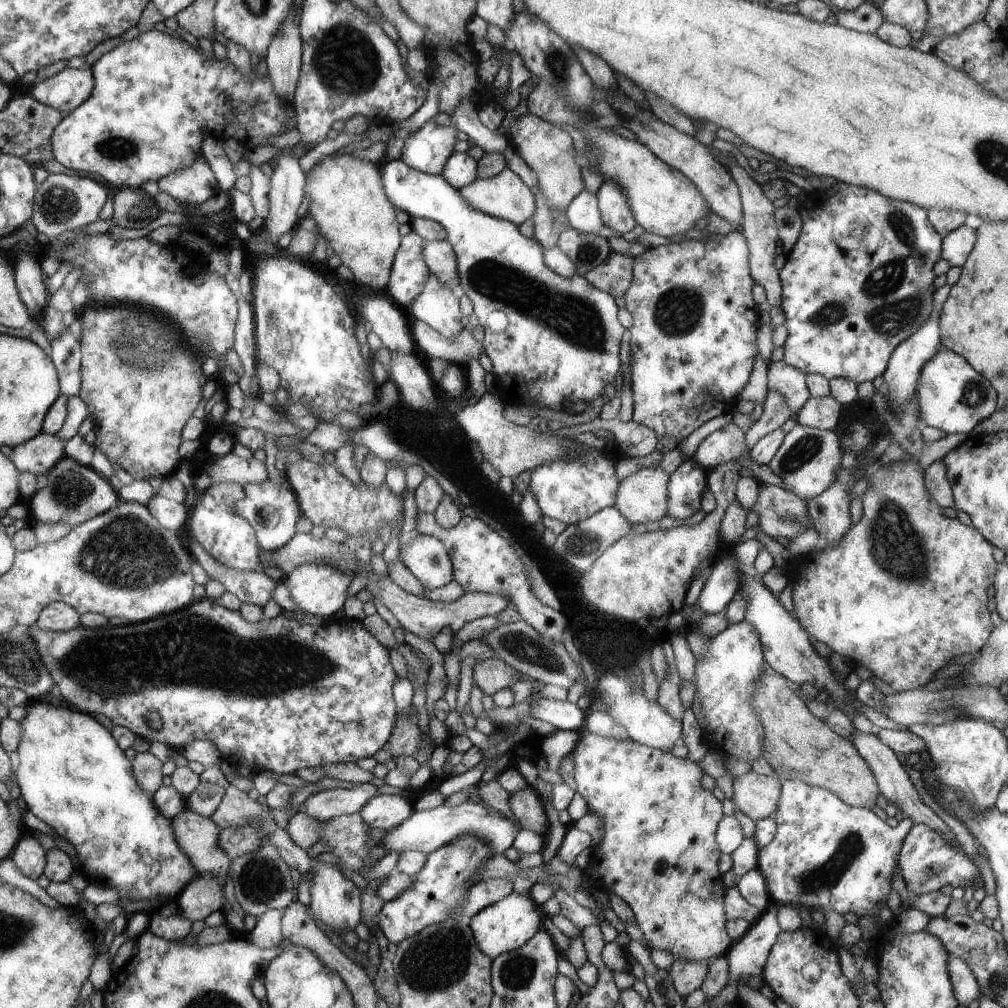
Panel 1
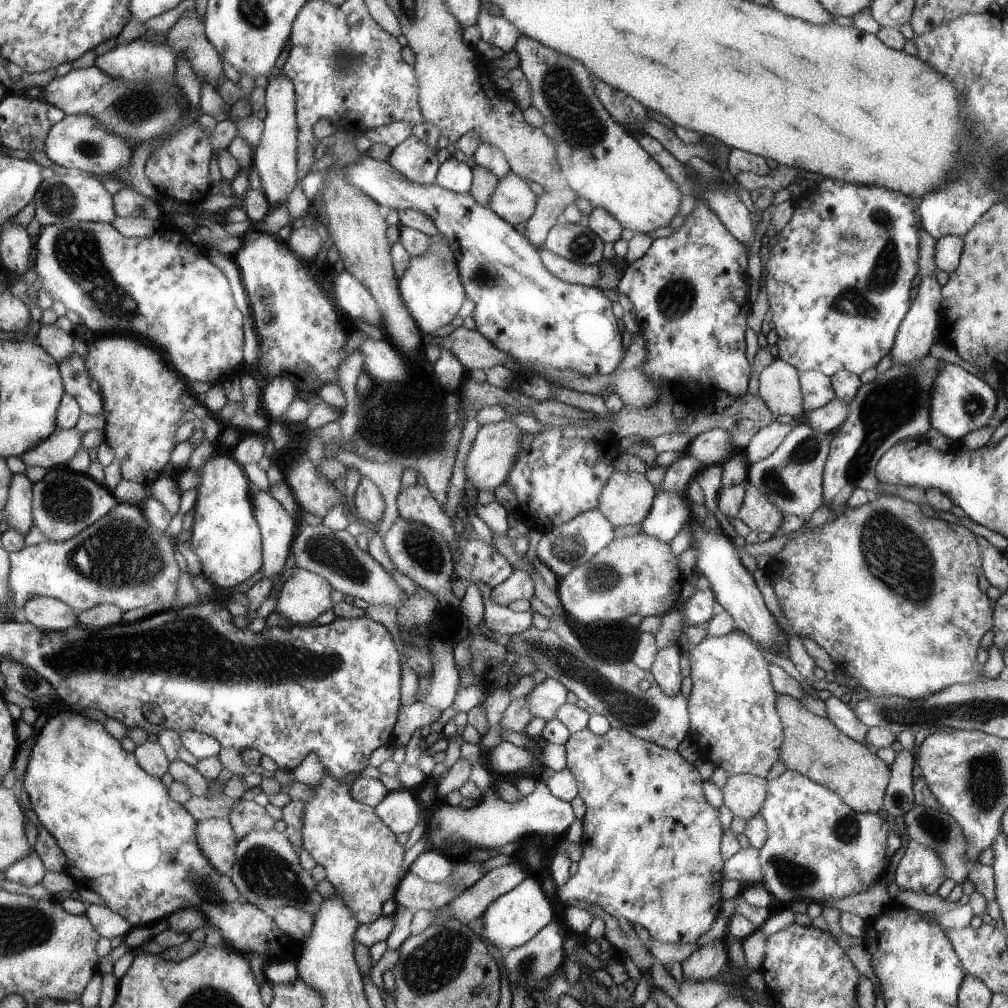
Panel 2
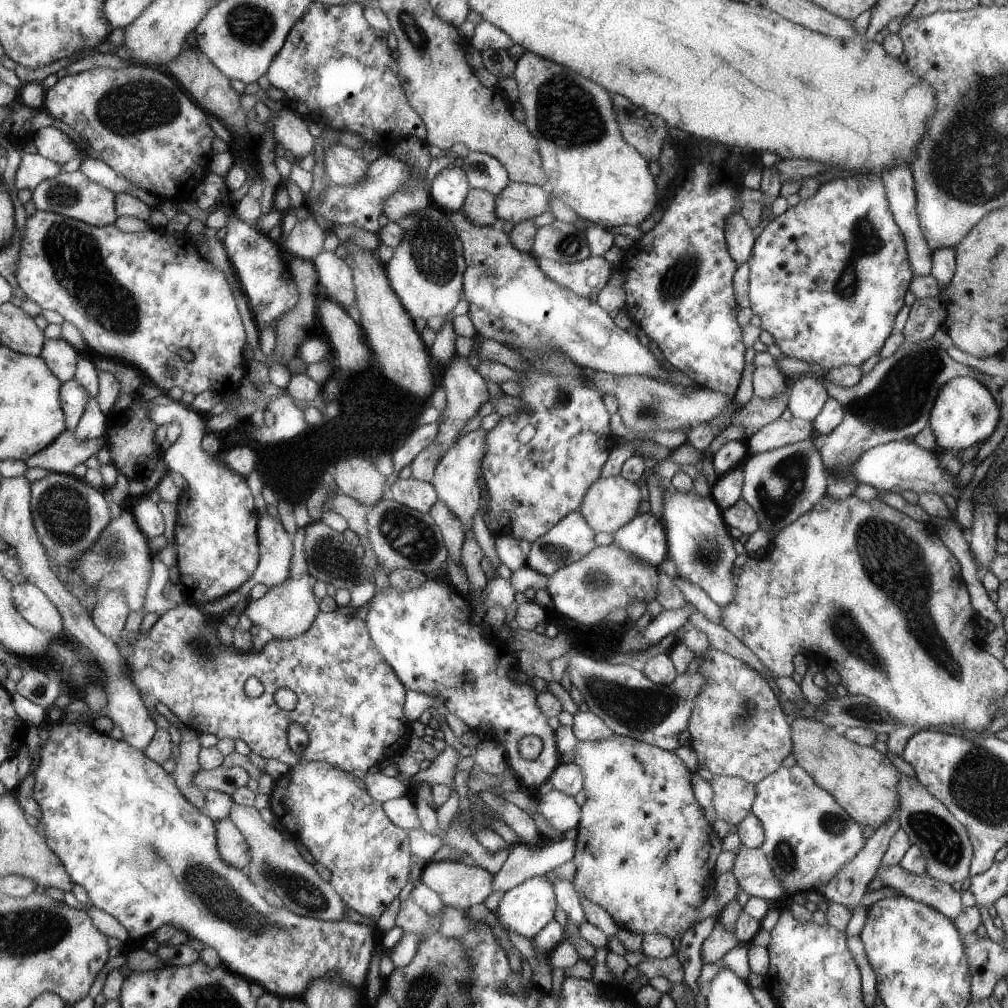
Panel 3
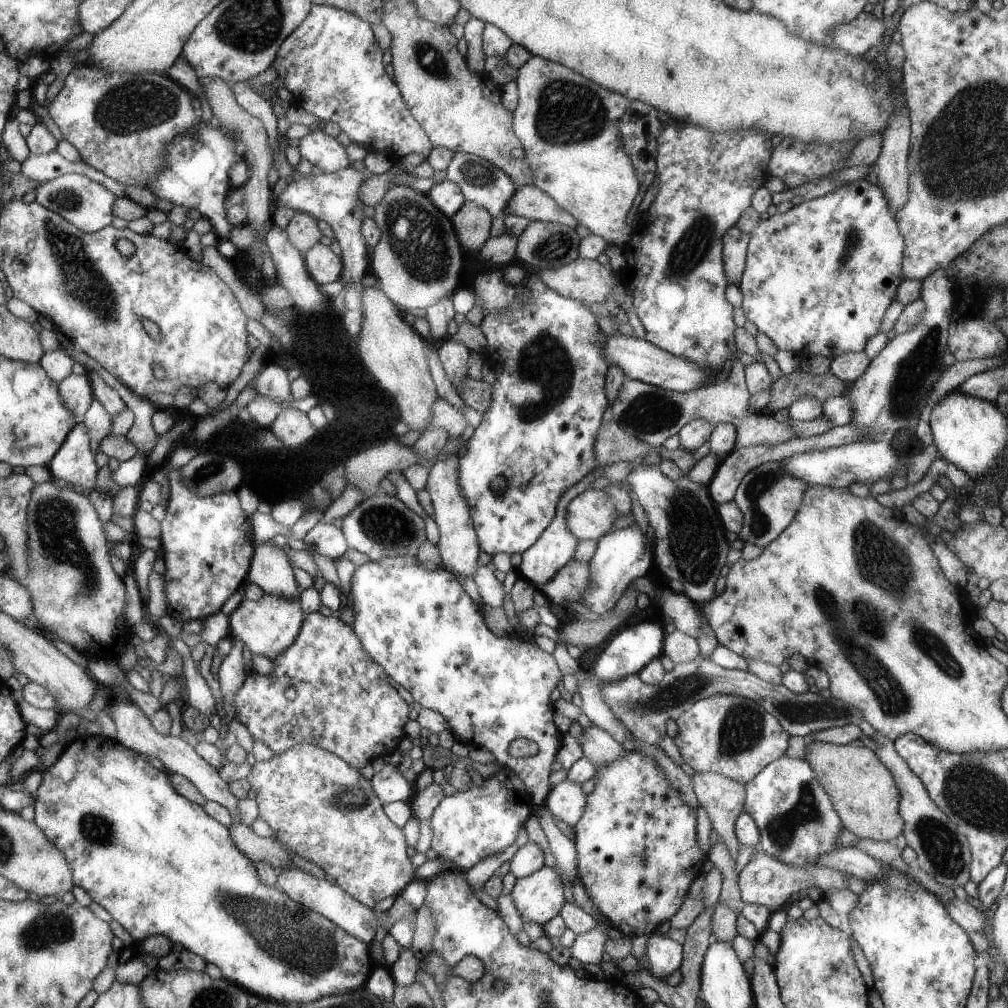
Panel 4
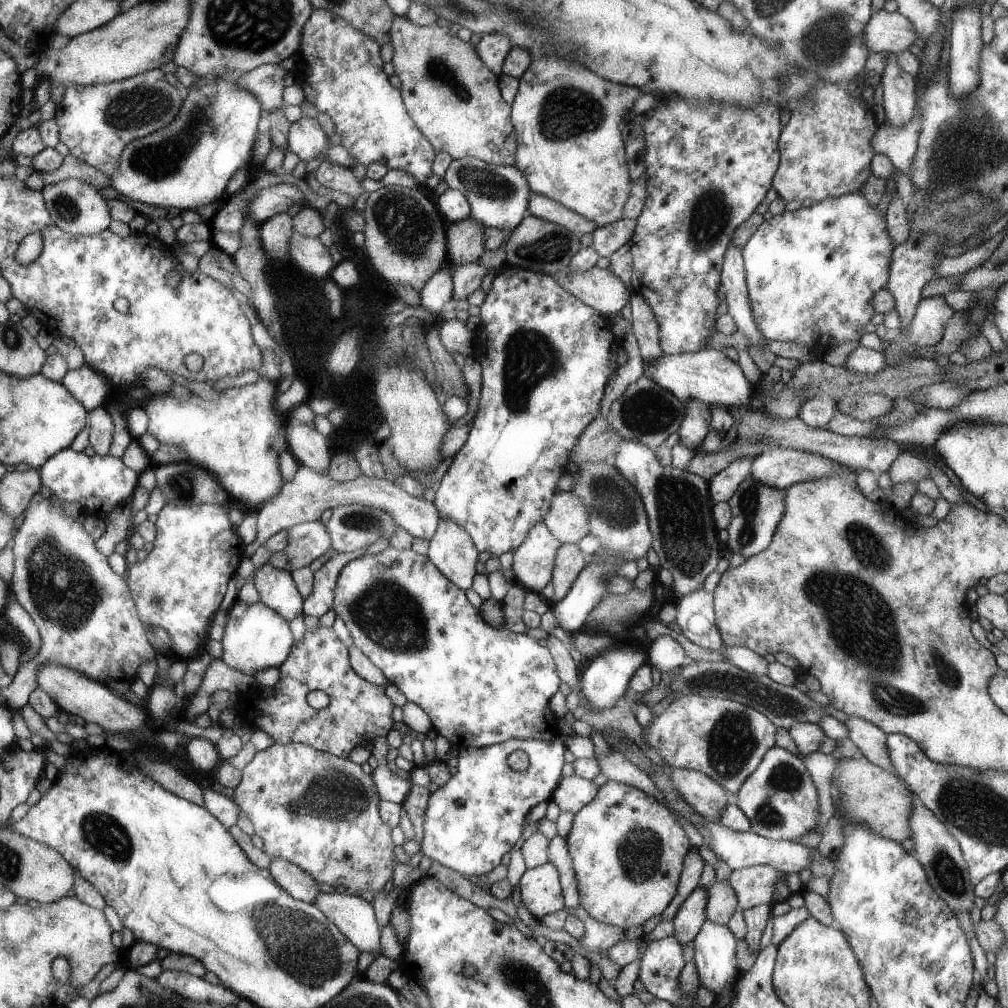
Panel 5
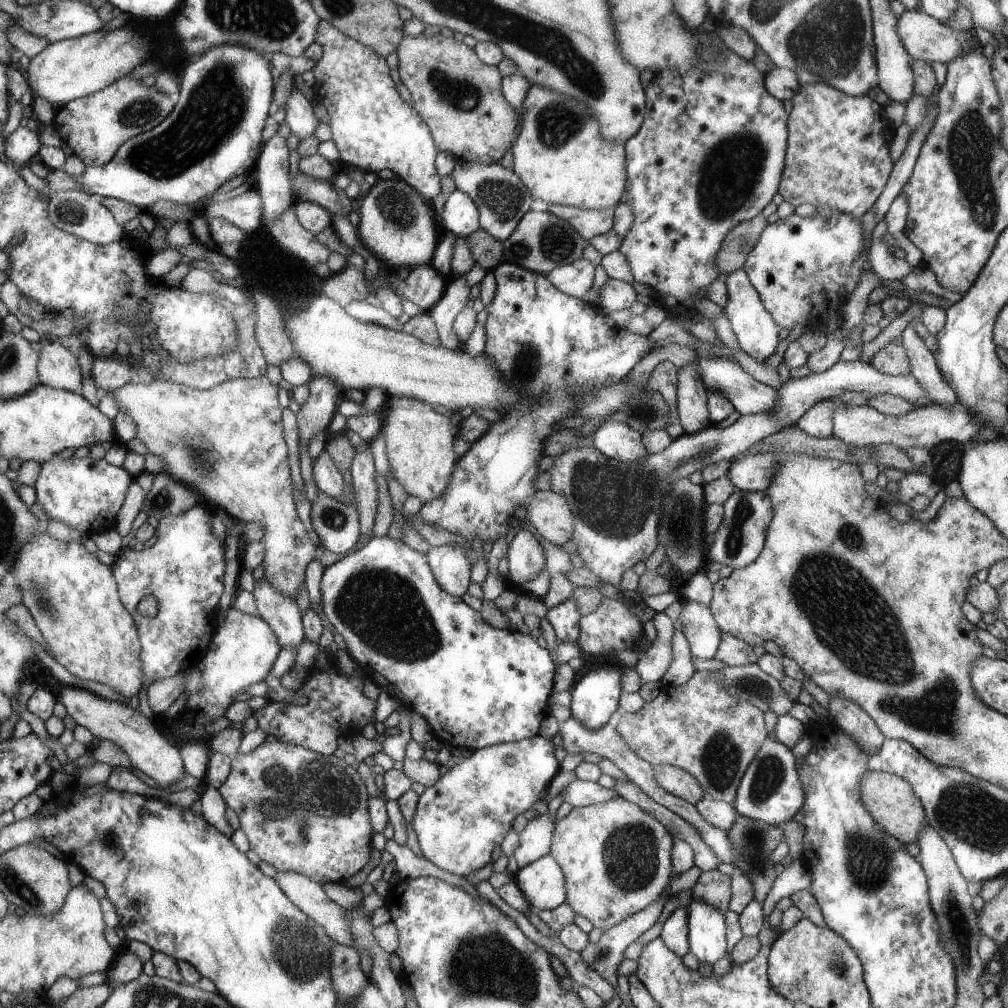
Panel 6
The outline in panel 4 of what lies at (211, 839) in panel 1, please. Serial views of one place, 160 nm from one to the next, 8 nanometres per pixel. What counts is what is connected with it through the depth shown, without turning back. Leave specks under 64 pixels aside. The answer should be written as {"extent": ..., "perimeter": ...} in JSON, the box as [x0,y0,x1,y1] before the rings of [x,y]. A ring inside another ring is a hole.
{"extent":[228,824,292,872],"perimeter":[[[233,824],[228,828],[232,842],[240,852],[244,852],[254,863],[265,861],[276,872],[284,868],[292,868],[292,857],[287,850],[274,838],[261,838],[251,827],[244,824]]]}

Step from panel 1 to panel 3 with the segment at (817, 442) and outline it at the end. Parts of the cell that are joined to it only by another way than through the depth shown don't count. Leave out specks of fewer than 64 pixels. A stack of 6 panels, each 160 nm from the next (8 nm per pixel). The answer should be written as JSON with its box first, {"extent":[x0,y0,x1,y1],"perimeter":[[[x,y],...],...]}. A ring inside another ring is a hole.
{"extent":[741,436,827,531],"perimeter":[[[815,436],[790,443],[789,445],[748,456],[743,463],[743,493],[741,498],[748,501],[757,512],[760,529],[780,531],[792,524],[803,514],[810,512],[827,494],[827,472],[825,471],[819,448],[815,445]]]}

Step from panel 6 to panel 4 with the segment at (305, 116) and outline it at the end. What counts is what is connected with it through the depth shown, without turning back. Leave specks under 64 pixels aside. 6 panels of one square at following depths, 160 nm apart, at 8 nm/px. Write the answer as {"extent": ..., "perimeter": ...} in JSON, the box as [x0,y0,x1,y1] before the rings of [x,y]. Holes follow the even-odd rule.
{"extent":[298,129,352,174],"perimeter":[[[321,129],[310,130],[306,136],[300,138],[298,149],[303,163],[307,162],[325,174],[352,166],[346,153],[347,148]]]}

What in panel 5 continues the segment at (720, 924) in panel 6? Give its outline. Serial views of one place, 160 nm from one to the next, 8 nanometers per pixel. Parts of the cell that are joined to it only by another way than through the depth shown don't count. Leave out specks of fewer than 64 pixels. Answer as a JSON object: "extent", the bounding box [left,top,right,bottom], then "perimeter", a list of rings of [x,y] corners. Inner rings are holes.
{"extent":[692,918,739,997],"perimeter":[[[708,918],[692,942],[692,946],[694,946],[693,962],[700,978],[700,985],[706,990],[710,990],[716,997],[728,994],[728,992],[731,994],[734,982],[739,978],[737,942],[732,930],[727,926],[714,924]]]}

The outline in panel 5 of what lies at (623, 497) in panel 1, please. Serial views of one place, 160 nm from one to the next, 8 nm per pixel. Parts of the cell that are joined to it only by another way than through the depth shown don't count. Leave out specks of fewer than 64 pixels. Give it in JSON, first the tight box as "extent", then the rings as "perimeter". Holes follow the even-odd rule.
{"extent":[543,492,590,544],"perimeter":[[[558,492],[543,523],[558,542],[576,544],[590,535],[589,519],[589,508],[574,492]]]}

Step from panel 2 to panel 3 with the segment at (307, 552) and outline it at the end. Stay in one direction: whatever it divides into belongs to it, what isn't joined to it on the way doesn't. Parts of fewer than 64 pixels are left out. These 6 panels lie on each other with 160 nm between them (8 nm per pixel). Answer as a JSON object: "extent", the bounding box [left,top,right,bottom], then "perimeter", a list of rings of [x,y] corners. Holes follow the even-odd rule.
{"extent":[305,521,375,591],"perimeter":[[[320,521],[306,526],[305,529],[306,562],[308,563],[308,573],[310,572],[309,576],[314,581],[320,580],[326,584],[332,584],[336,589],[348,591],[352,590],[358,582],[375,582],[374,572],[362,564],[363,558],[358,558],[354,554],[353,546],[344,540],[342,533],[335,532]]]}

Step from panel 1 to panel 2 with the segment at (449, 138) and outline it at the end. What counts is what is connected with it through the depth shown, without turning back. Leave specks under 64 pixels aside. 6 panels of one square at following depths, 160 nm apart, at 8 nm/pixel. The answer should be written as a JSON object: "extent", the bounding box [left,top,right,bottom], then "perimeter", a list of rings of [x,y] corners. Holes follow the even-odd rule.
{"extent":[388,120,441,185],"perimeter":[[[424,120],[413,126],[413,134],[392,149],[388,162],[409,181],[419,185],[435,182],[440,170],[436,144],[441,136],[438,126]]]}

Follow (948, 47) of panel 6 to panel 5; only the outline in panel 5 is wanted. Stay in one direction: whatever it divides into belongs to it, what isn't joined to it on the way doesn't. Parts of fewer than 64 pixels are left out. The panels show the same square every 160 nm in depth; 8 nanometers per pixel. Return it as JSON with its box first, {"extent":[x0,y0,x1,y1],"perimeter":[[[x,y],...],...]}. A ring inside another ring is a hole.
{"extent":[861,9,925,53],"perimeter":[[[884,9],[868,20],[861,34],[864,46],[872,53],[901,53],[911,46],[925,44],[908,18],[898,12],[888,13]]]}

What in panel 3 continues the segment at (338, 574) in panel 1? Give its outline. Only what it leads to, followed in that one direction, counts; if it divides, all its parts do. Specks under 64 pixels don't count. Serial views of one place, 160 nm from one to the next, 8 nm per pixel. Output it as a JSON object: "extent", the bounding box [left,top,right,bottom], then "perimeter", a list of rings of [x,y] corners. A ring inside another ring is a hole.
{"extent":[242,573,321,640],"perimeter":[[[308,573],[298,577],[290,577],[286,582],[282,582],[280,586],[270,588],[266,595],[259,600],[249,600],[242,615],[248,616],[253,625],[259,626],[260,630],[267,630],[271,640],[288,640],[301,635],[314,624],[321,612],[319,608],[321,600],[318,600],[314,595],[313,583],[314,580]]]}

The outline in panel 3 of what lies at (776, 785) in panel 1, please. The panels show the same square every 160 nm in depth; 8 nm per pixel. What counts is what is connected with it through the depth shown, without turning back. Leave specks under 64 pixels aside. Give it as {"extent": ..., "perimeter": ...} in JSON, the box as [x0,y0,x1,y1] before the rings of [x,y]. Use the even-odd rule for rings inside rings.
{"extent":[709,775,757,825],"perimeter":[[[715,775],[709,783],[714,790],[713,805],[717,817],[737,825],[752,814],[752,806],[757,798],[755,784],[726,775]]]}

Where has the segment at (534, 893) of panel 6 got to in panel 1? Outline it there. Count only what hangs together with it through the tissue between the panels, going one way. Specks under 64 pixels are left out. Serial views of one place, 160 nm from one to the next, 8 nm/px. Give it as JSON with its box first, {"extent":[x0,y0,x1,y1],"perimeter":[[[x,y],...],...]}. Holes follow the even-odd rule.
{"extent":[469,892,543,960],"perimeter":[[[512,892],[501,901],[477,912],[471,918],[469,925],[473,929],[474,940],[477,941],[478,948],[494,960],[497,956],[504,955],[505,952],[516,951],[517,948],[528,943],[540,930],[542,921],[543,918],[538,916],[531,898]]]}

